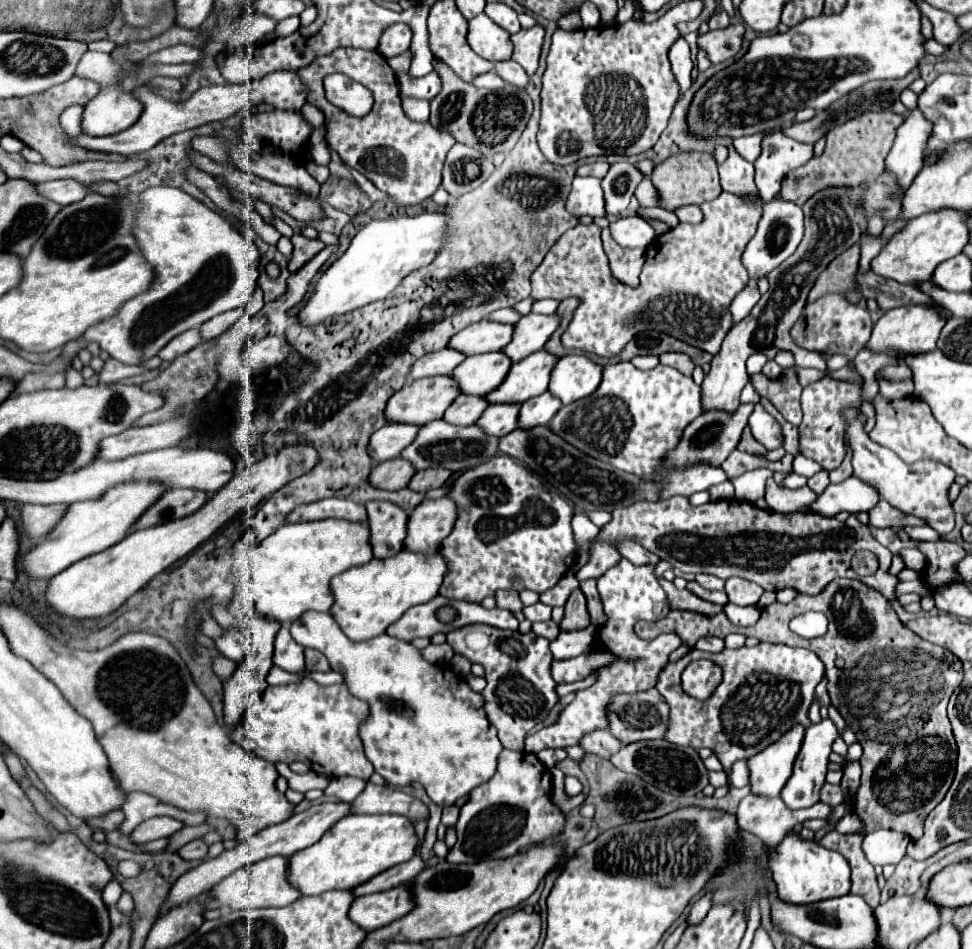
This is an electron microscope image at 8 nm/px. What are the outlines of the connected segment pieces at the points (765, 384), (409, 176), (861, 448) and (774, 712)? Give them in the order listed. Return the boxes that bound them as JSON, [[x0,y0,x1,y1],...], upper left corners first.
[[750,368,802,424],[300,47,456,206],[844,410,956,536],[656,642,824,774]]

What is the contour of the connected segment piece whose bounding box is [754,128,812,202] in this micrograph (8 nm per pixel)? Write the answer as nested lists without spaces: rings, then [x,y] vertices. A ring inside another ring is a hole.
[[[774,128],[762,138],[762,152],[754,162],[756,186],[764,202],[770,202],[780,192],[784,174],[804,166],[812,158],[812,146],[788,138],[780,128]]]

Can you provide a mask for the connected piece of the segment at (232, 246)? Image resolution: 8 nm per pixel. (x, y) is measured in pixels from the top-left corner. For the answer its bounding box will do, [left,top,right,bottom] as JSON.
[84,186,260,364]

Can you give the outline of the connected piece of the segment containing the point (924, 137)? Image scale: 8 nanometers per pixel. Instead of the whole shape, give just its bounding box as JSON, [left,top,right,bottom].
[886,108,932,190]

